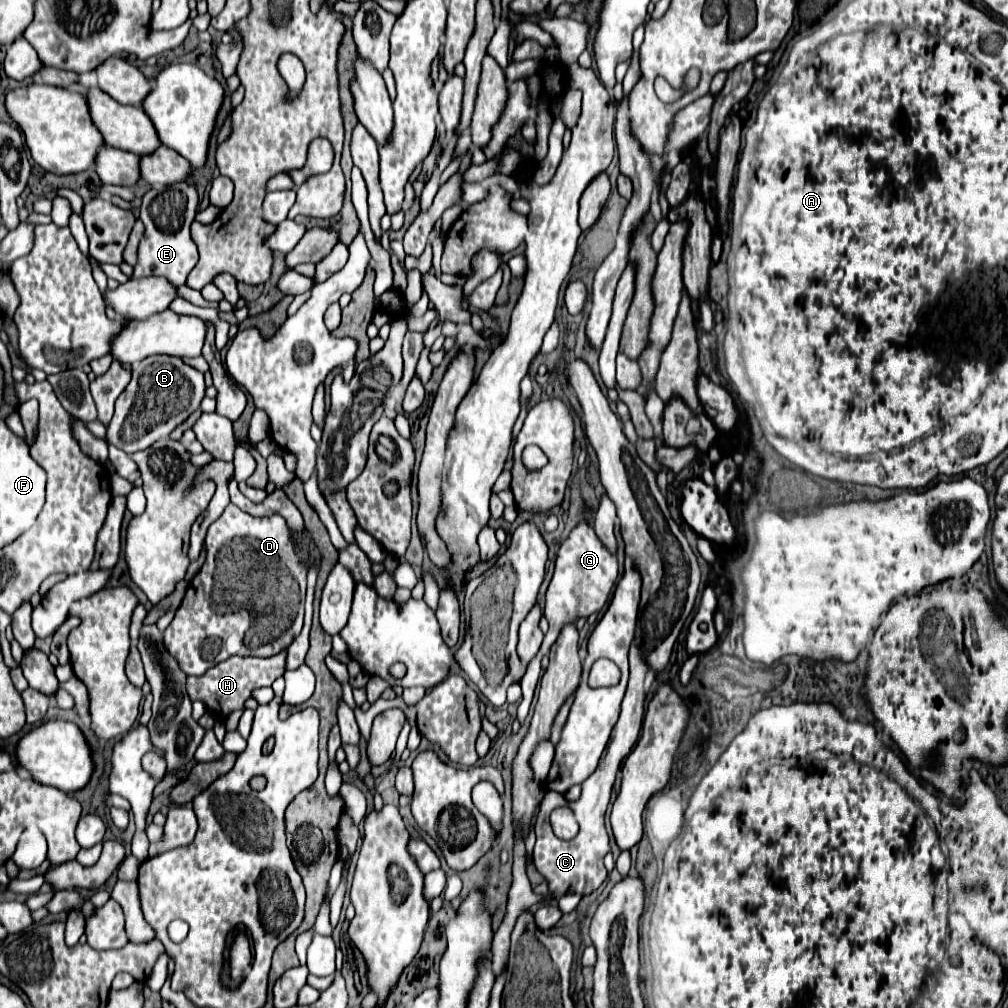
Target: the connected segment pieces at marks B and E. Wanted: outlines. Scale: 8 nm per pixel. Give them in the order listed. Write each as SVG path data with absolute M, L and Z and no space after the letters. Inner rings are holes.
M146 357L144 361L140 361L140 365L136 365L130 385L116 401L116 413L106 425L106 439L110 445L126 453L148 449L158 439L170 437L170 433L200 407L204 397L206 383L204 375L198 369L190 367L180 357Z
M176 183L160 189L152 189L142 197L140 219L146 227L144 237L138 245L138 263L130 279L164 275L174 285L184 285L188 273L198 261L196 243L190 237L190 225L198 211L198 193L190 183Z

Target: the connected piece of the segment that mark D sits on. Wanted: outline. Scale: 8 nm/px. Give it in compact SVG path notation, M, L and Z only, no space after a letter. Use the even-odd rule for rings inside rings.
M228 505L226 511L222 513L222 517L220 517L216 523L210 525L208 535L206 535L206 549L208 549L206 563L202 565L202 569L198 571L198 575L190 581L182 605L178 607L178 611L176 611L176 615L174 615L174 619L172 619L172 623L170 623L168 629L164 631L164 647L166 647L166 651L178 661L180 669L182 669L186 675L202 675L204 671L208 671L210 667L222 663L224 659L228 659L228 657L232 657L232 655L270 657L270 655L278 653L280 649L286 649L286 647L294 641L294 637L296 637L296 635L300 633L300 629L302 629L302 617L304 617L304 595L306 595L306 573L308 573L306 561L308 561L308 557L310 557L310 551L316 549L316 545L314 545L312 535L308 533L308 529L304 529L304 531L298 533L298 543L292 543L292 541L296 541L296 537L294 537L292 529L288 527L288 523L286 523L284 517L272 515L272 517L258 519L258 517L252 517L252 515L244 513L244 511L240 511L236 505ZM248 629L250 629L250 631L264 631L264 637L260 637L262 633L254 633L254 637L248 637Z

